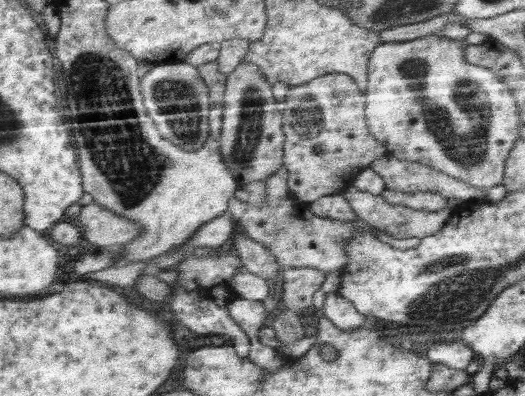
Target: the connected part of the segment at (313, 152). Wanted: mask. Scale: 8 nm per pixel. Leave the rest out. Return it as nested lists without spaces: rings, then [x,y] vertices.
[[[331,73],[298,86],[290,86],[284,97],[285,170],[289,192],[298,202],[310,204],[352,187],[363,169],[388,154],[366,126],[364,98],[349,75]]]

